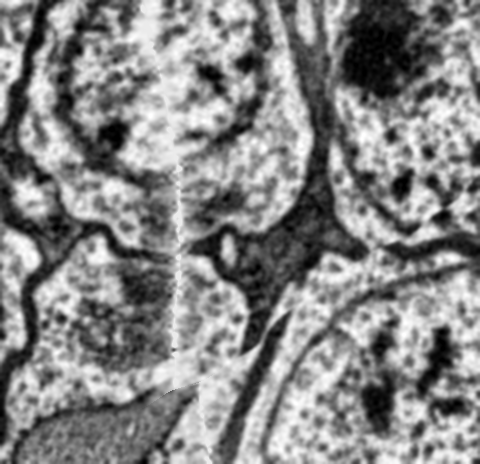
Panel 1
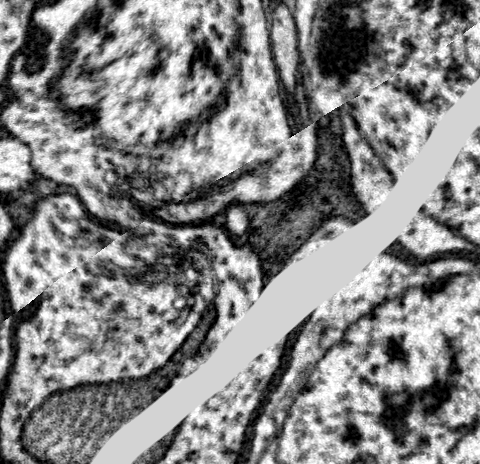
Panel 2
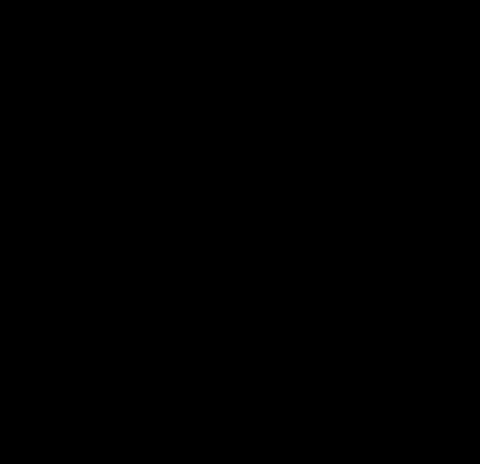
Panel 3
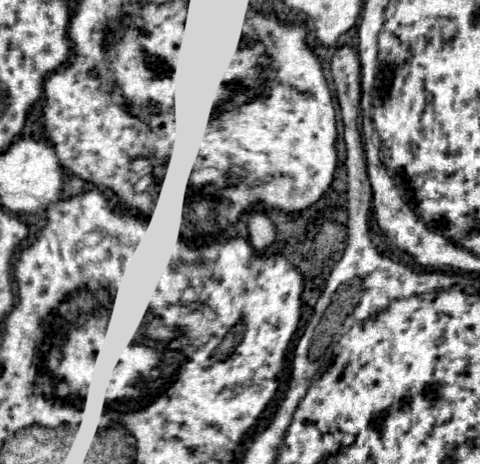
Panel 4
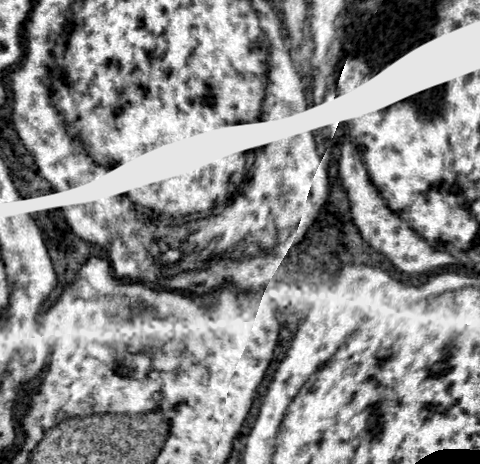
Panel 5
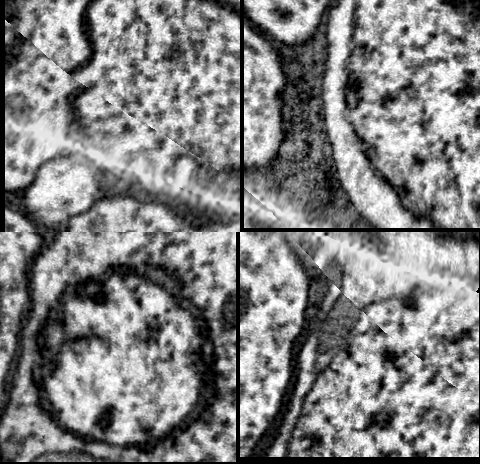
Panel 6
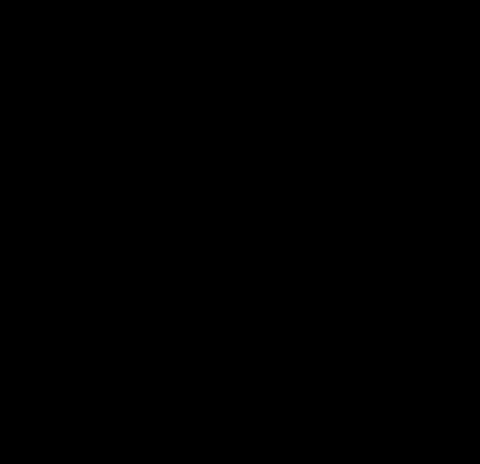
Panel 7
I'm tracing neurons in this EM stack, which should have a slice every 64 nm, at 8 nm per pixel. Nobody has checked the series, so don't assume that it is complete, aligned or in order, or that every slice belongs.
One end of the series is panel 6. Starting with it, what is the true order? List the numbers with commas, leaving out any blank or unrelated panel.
6, 4, 2, 1, 5

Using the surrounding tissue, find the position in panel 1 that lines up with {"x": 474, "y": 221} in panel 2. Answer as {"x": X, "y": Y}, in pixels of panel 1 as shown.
{"x": 460, "y": 208}

